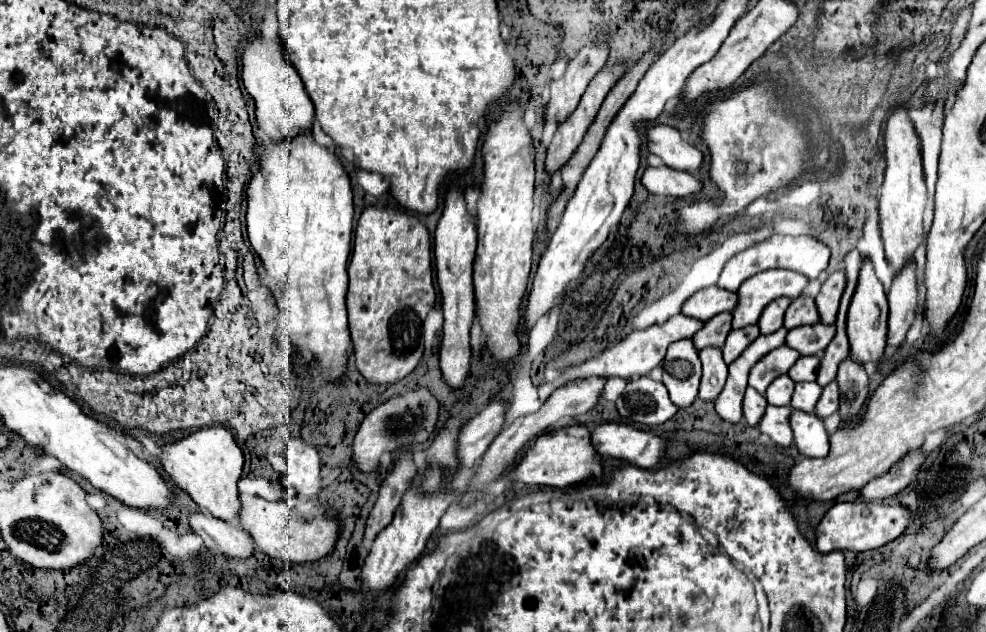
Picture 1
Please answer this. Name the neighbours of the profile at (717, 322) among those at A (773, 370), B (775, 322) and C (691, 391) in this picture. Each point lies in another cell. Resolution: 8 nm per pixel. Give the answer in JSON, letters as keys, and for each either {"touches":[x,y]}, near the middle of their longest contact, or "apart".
{"A":"apart","B":"apart","C":{"touches":[694,345]}}

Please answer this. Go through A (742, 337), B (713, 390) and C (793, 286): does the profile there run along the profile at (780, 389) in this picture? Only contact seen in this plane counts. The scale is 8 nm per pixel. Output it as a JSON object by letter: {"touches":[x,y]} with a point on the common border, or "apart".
{"A":"apart","B":"apart","C":"apart"}

